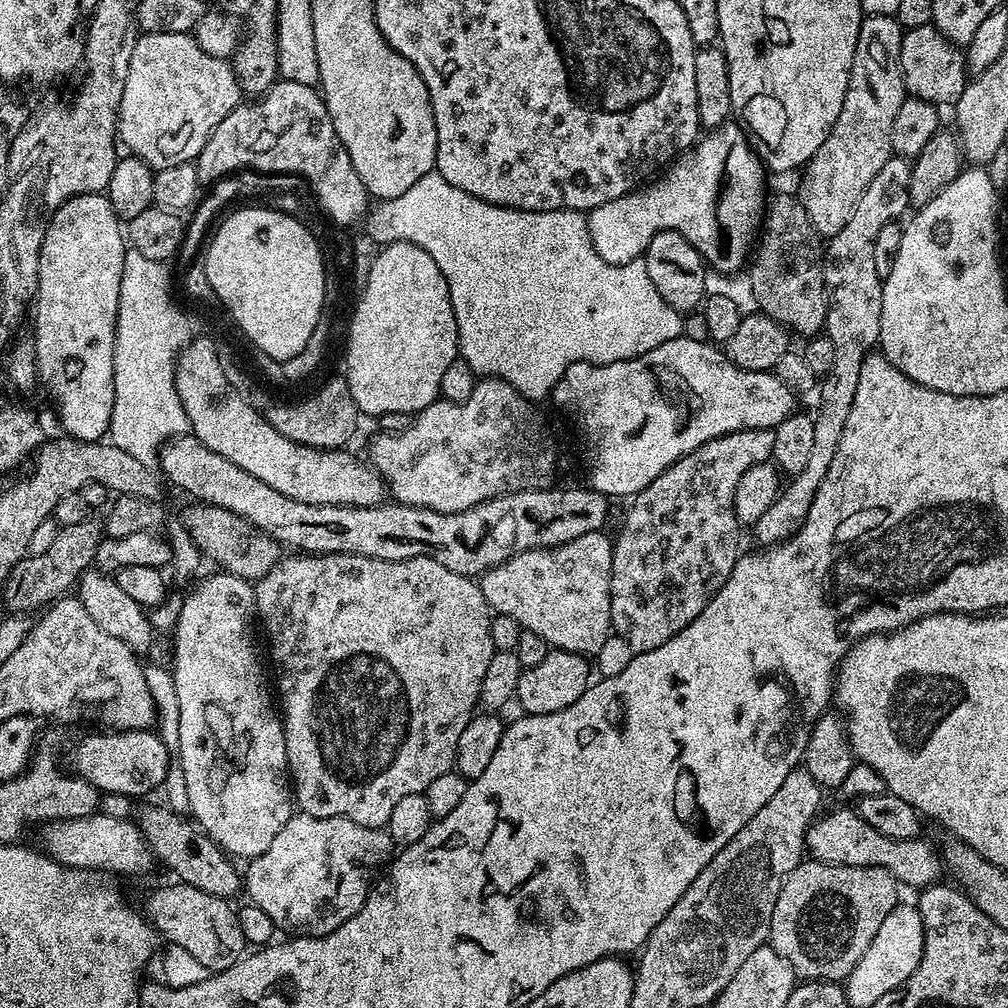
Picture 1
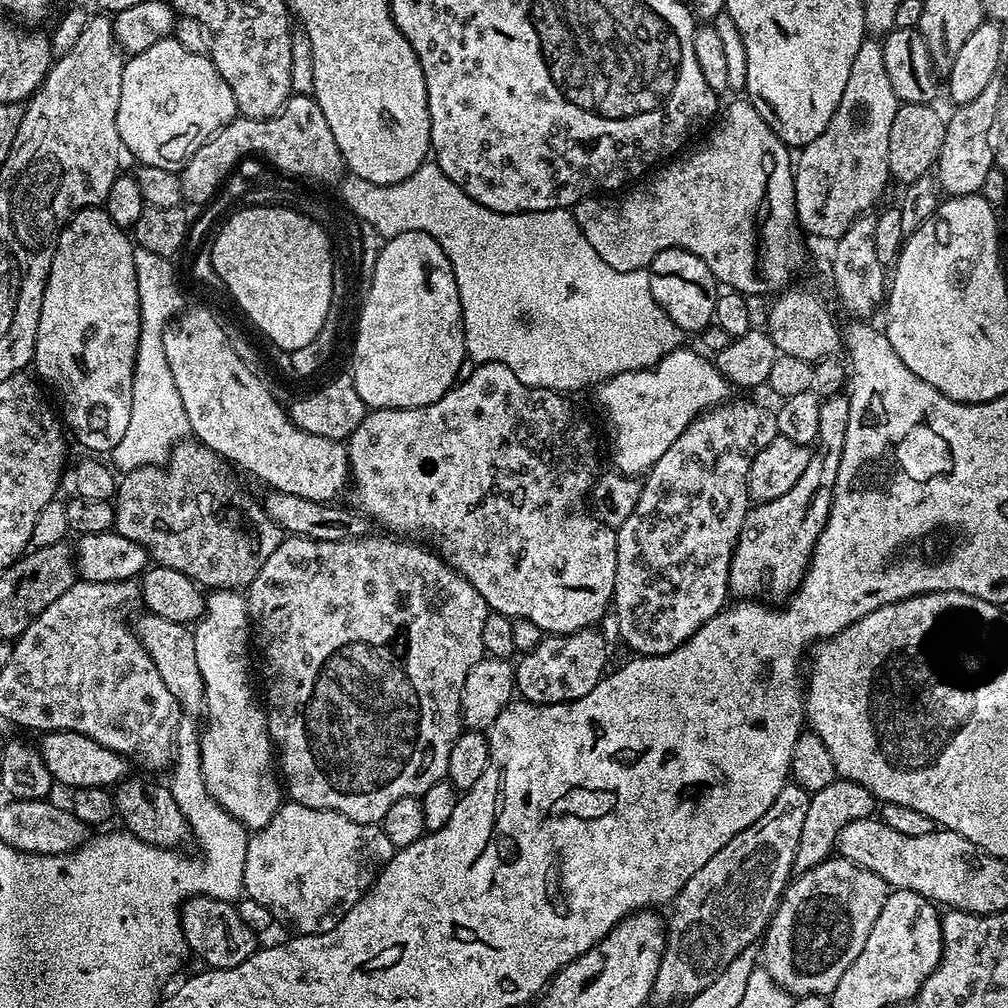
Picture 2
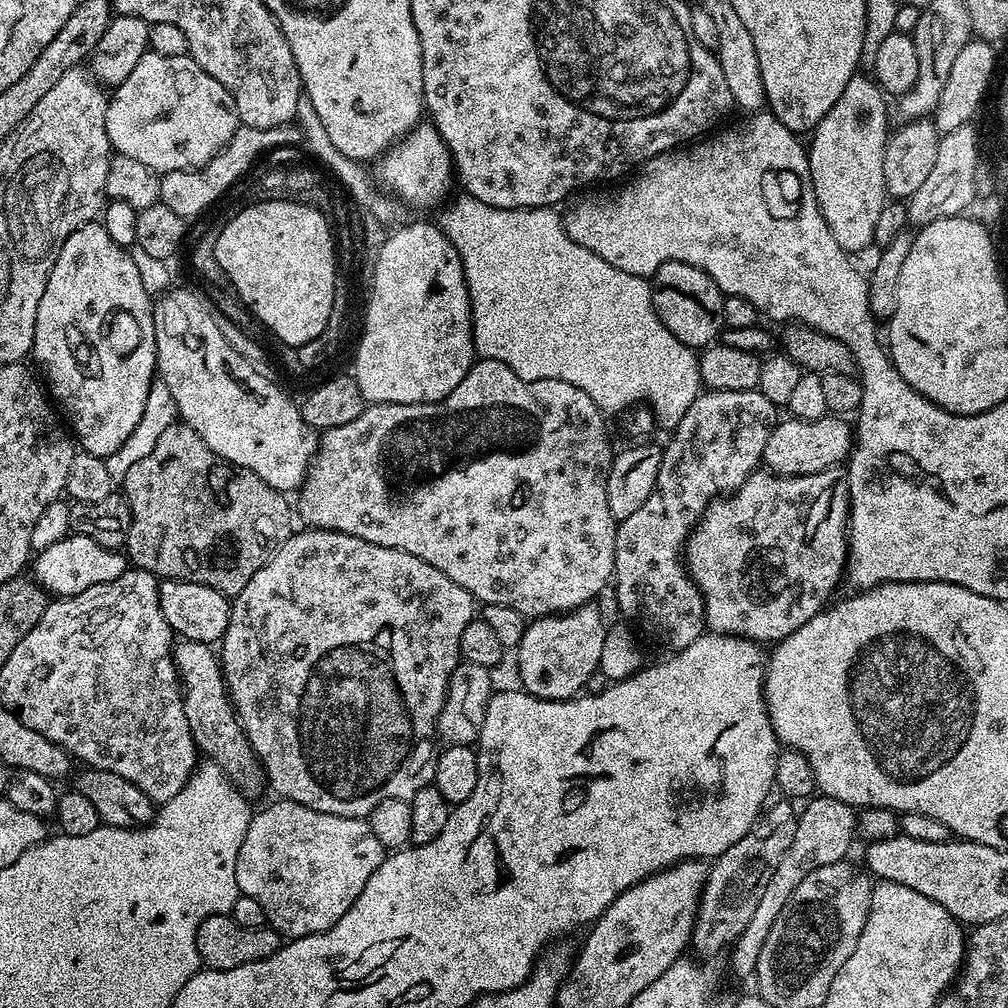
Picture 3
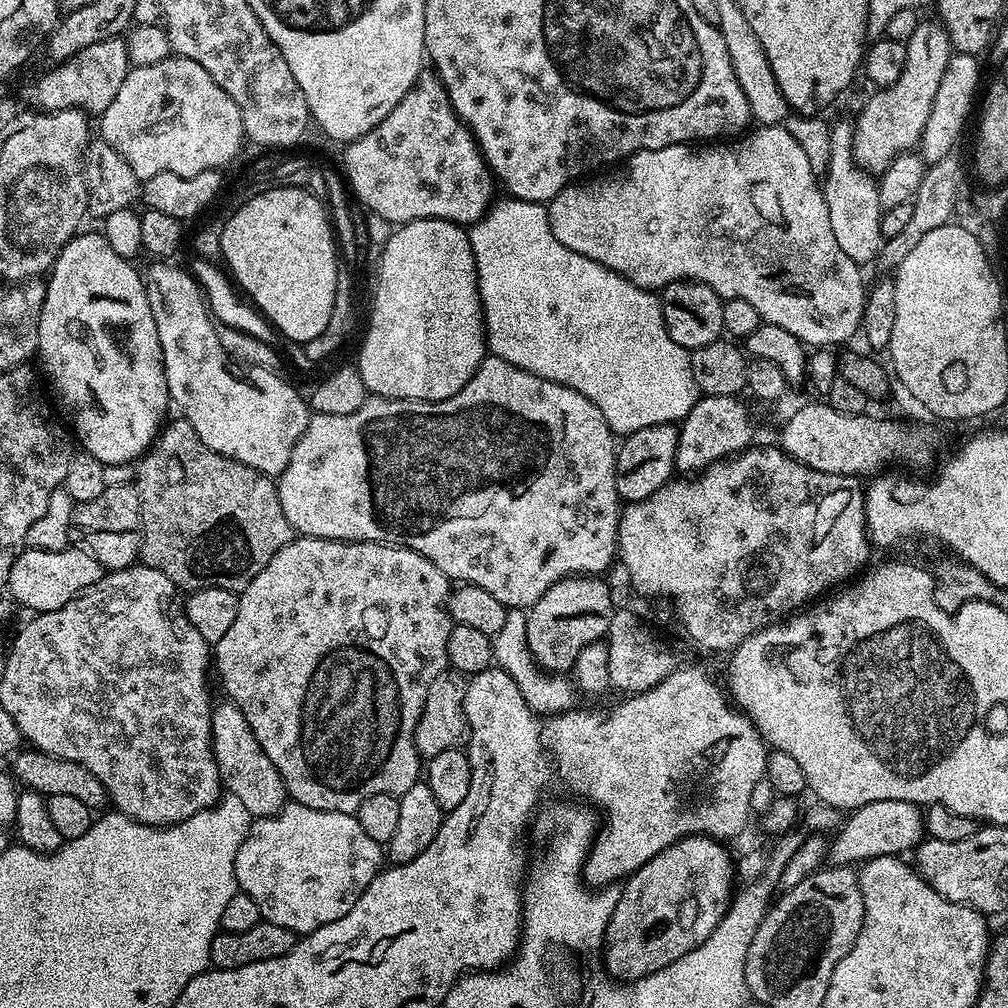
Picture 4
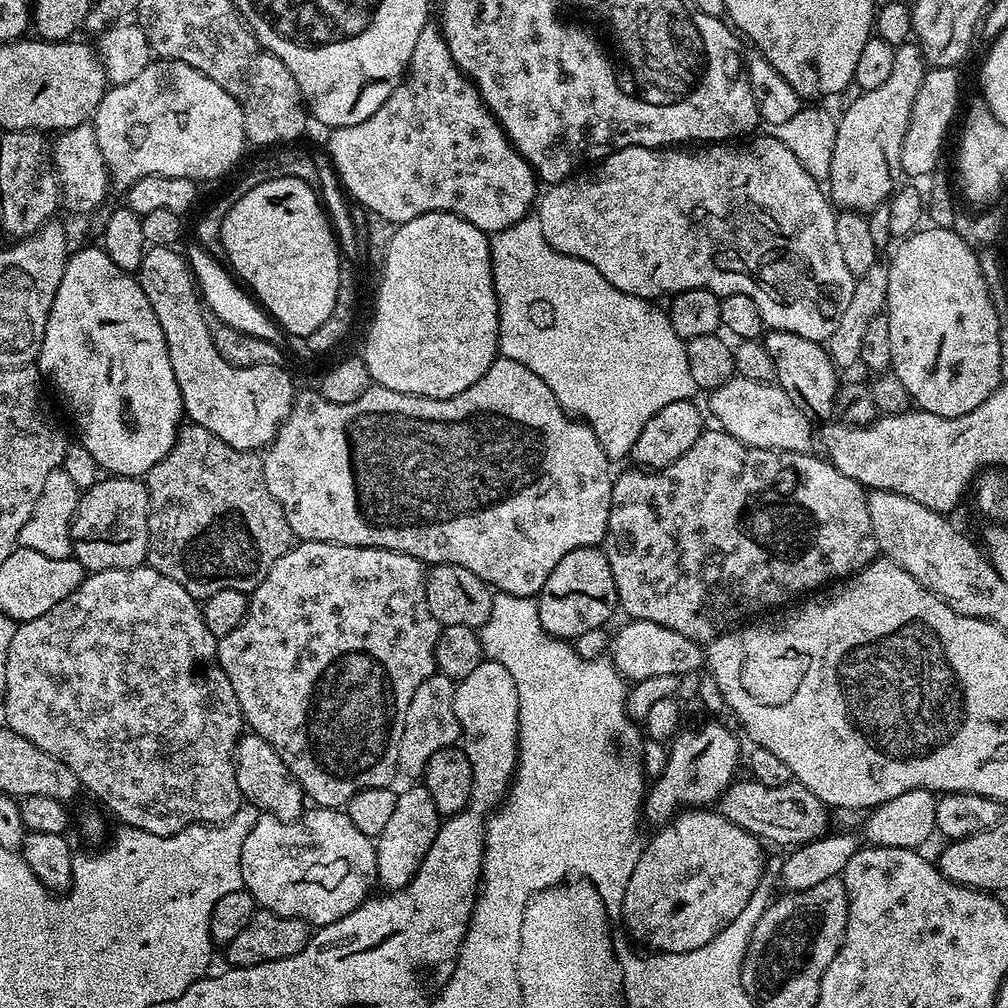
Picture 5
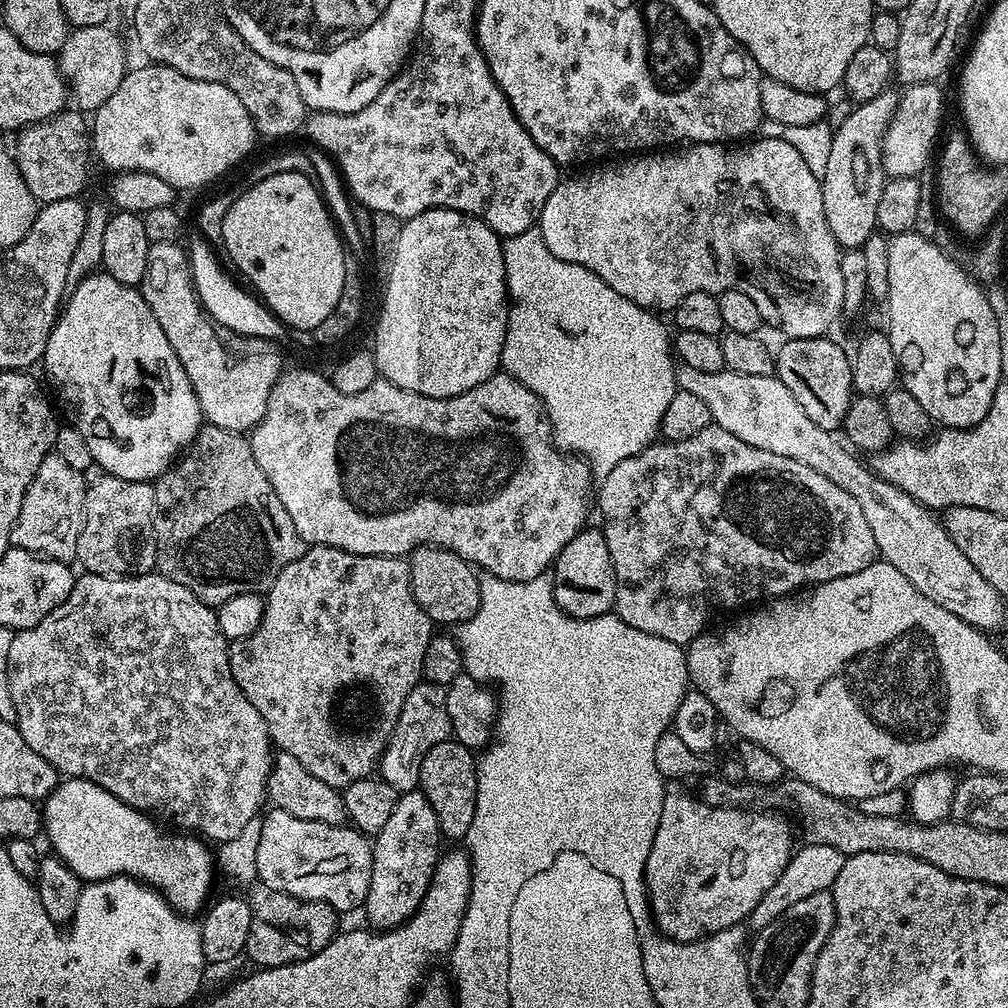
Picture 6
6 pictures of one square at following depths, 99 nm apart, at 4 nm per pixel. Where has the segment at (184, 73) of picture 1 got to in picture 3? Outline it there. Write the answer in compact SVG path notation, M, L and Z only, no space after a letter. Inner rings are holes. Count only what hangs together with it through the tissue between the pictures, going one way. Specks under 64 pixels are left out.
M151 50L134 66L126 82L115 85L106 110L106 134L113 149L126 158L150 162L153 172L163 174L187 168L202 168L230 142L238 127L234 98L198 62L187 56L163 56Z

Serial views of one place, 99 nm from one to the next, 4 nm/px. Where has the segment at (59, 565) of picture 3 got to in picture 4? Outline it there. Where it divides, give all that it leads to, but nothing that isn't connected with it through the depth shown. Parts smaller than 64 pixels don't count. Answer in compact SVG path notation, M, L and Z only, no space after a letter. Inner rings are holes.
M69 546L61 552L25 547L10 570L7 595L13 596L22 607L29 608L29 613L53 612L97 584L105 575L106 569L83 546Z

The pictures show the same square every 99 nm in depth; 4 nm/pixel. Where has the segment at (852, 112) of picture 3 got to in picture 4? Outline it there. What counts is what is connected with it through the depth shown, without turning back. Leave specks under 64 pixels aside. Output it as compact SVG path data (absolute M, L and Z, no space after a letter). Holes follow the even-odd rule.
M840 120L831 125L830 156L827 171L822 176L822 187L826 206L830 210L830 230L834 230L834 238L838 246L842 246L842 254L861 266L871 265L880 253L885 239L880 229L880 213L877 181L869 173L863 172L852 156L853 121Z

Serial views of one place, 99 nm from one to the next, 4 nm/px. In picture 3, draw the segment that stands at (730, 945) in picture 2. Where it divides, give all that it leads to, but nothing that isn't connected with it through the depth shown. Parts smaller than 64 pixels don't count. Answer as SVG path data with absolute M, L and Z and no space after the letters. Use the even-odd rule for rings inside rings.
M791 803L776 804L761 815L751 832L747 832L730 850L715 857L708 868L708 877L704 879L704 889L700 895L700 907L696 910L696 924L692 928L691 947L701 952L701 957L716 958L720 951L733 945L746 922L762 899L762 893L778 866L786 846L790 846L796 829L797 809Z

